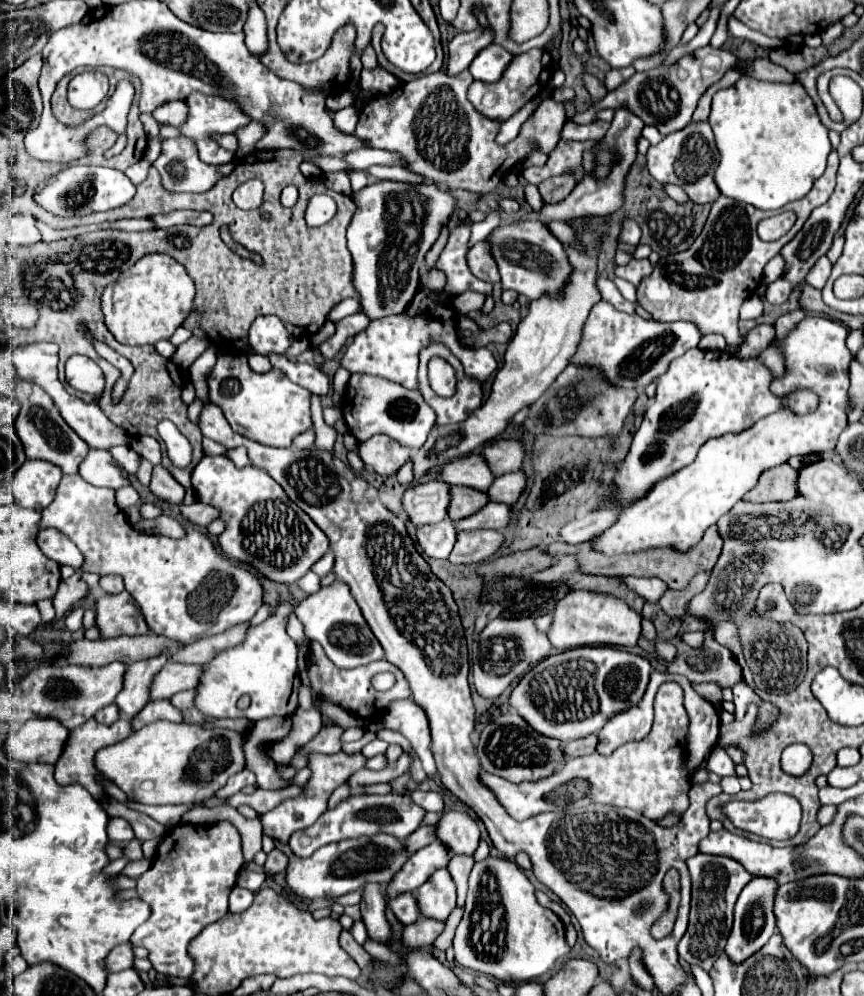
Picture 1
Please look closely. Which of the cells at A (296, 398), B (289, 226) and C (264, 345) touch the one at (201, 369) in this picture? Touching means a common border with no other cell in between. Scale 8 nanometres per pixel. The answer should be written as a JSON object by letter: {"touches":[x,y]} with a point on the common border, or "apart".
{"A":{"touches":[206,377]},"B":{"touches":[213,345]},"C":"apart"}

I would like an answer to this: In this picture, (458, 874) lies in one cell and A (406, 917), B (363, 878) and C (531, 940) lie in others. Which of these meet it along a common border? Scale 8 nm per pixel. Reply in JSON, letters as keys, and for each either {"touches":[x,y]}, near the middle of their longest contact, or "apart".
{"A":"apart","B":"apart","C":{"touches":[467,884]}}

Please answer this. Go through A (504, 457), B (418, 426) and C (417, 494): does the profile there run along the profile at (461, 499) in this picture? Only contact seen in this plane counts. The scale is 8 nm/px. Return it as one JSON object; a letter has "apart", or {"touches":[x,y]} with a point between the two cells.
{"A":"apart","B":"apart","C":{"touches":[450,500]}}

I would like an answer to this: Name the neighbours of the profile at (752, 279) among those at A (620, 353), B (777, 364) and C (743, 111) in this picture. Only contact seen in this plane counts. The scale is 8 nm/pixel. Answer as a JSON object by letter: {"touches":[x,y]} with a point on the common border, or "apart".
{"A":{"touches":[681,320]},"B":"apart","C":{"touches":[812,185]}}

